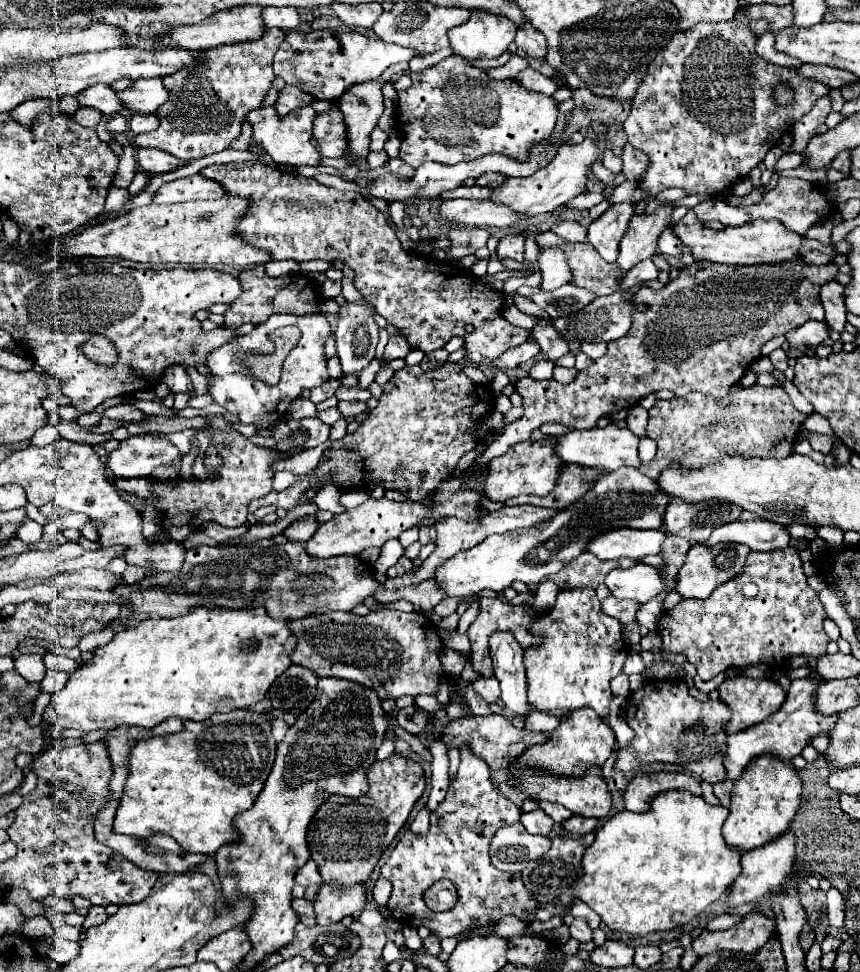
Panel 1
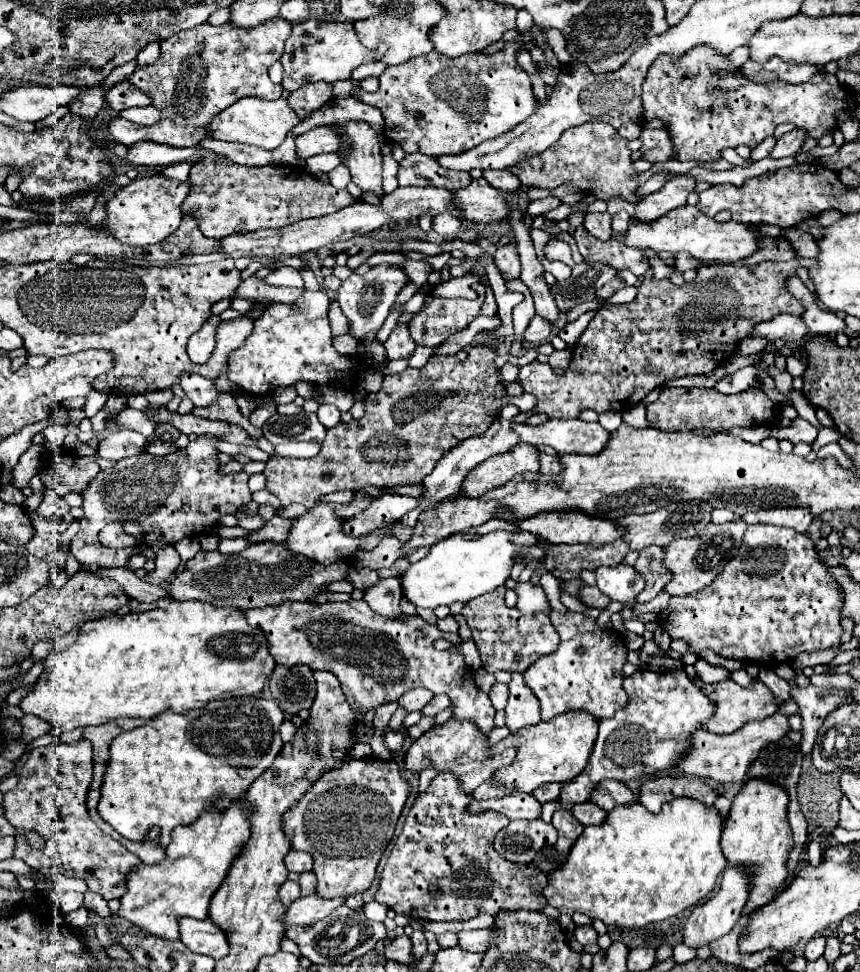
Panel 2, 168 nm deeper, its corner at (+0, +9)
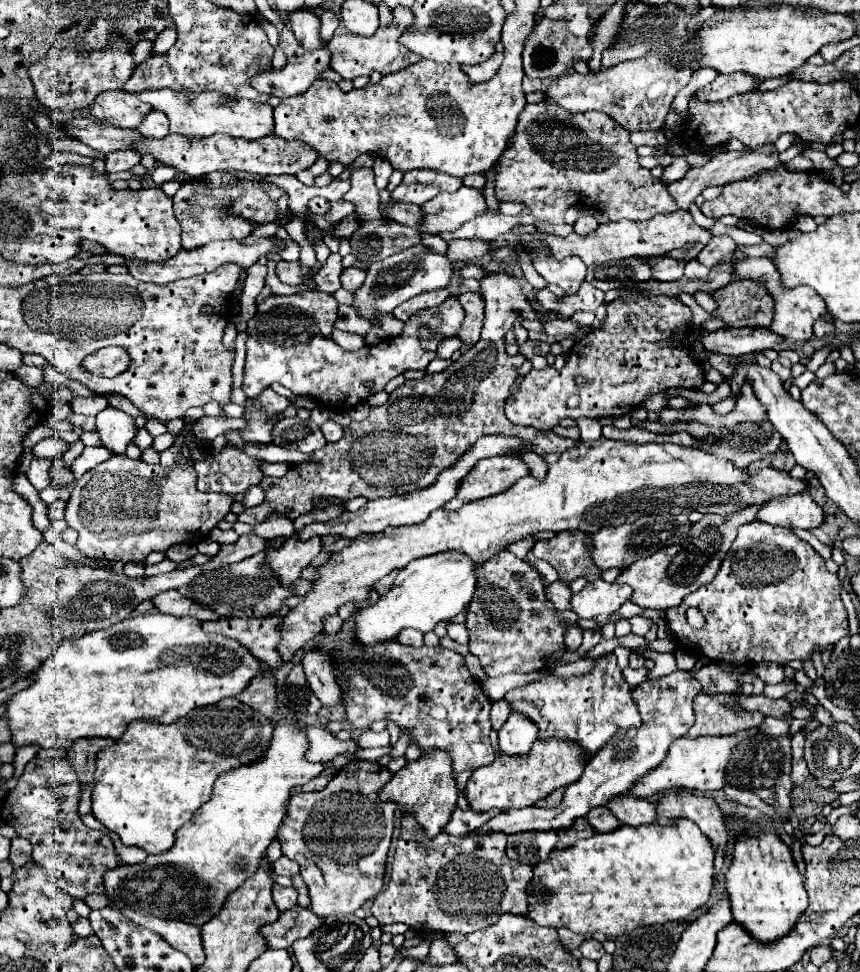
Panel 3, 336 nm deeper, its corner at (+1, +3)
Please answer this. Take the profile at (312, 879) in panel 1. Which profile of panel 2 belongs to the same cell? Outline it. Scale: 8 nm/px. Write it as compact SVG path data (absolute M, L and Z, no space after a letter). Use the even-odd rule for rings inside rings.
M291 850L287 856L285 856L285 866L289 872L309 872L313 868L313 858L311 854L307 852L297 852L297 850Z

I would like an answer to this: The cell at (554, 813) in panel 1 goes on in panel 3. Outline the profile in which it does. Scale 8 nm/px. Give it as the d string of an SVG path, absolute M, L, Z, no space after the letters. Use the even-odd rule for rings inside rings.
M559 788L552 792L548 798L542 798L540 802L536 802L536 806L545 806L547 808L555 808L560 804L564 795L564 788Z

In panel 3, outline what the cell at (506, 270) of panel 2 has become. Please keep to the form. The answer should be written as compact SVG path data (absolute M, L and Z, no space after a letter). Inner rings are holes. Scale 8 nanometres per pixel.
M508 272L486 274L486 278L480 280L480 286L482 286L484 302L486 302L486 318L484 318L484 328L482 328L480 340L468 352L464 352L456 362L452 362L446 370L442 370L438 374L426 374L420 380L406 380L400 388L396 388L390 394L390 400L384 406L374 406L366 420L352 422L350 426L346 426L340 442L326 444L324 448L316 450L308 462L292 464L288 468L286 476L282 476L282 478L266 476L264 482L260 482L260 488L264 490L266 500L260 506L246 508L238 516L238 520L256 526L274 510L294 520L300 514L310 512L312 502L316 502L316 498L336 498L336 500L346 502L350 498L364 496L368 500L376 500L376 498L408 494L412 490L426 488L436 480L436 476L444 468L452 466L458 460L458 456L462 456L464 450L472 442L476 442L476 438L486 436L486 434L510 434L510 436L526 438L532 442L532 446L528 450L532 450L540 456L546 456L550 452L562 454L564 450L574 446L572 440L566 440L560 436L556 438L552 432L532 430L530 426L516 426L516 424L508 422L508 418L504 414L504 402L510 396L510 386L514 384L514 380L518 376L516 368L522 366L522 362L526 358L522 354L516 354L516 356L506 354L504 336L506 336L506 332L510 332L514 328L514 322L518 318L542 322L546 316L532 308L532 302L522 294L520 280Z

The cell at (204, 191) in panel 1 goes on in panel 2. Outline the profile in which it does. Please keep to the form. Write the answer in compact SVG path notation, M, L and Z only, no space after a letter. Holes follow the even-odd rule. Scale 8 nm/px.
M163 174L149 178L135 178L127 186L119 188L115 196L105 202L107 216L101 226L109 230L121 244L127 246L157 244L179 228L181 224L179 206L185 200L185 192L189 192L189 184L169 180Z

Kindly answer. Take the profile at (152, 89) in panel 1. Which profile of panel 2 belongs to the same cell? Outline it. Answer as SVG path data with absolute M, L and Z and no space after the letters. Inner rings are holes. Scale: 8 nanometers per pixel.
M127 80L115 82L113 88L107 92L105 102L115 112L121 112L131 106L149 106L151 104L151 100L143 92L137 92L137 88L133 88Z

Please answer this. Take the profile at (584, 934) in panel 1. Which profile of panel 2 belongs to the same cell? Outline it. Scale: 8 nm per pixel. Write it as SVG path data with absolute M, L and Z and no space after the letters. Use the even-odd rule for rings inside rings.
M577 926L575 932L573 932L573 936L575 936L577 942L581 942L583 946L597 942L597 932L595 932L595 928L591 928L591 926Z

